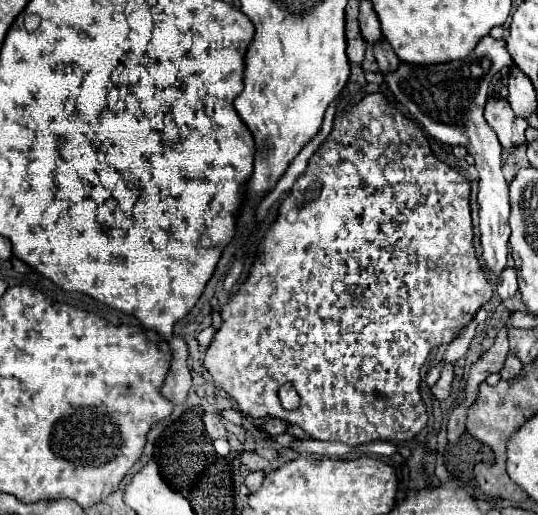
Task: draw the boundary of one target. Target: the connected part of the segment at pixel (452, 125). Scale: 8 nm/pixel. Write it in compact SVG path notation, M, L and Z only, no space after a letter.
M491 36L481 38L475 50L461 62L445 62L433 66L399 62L397 70L385 74L385 82L395 98L413 114L413 118L423 124L423 128L443 144L463 144L475 158L479 172L479 228L483 258L491 272L501 274L507 262L507 240L509 240L509 192L507 182L501 172L501 144L497 134L487 124L483 108L487 102L487 90L493 74L499 68L513 64L503 40Z

